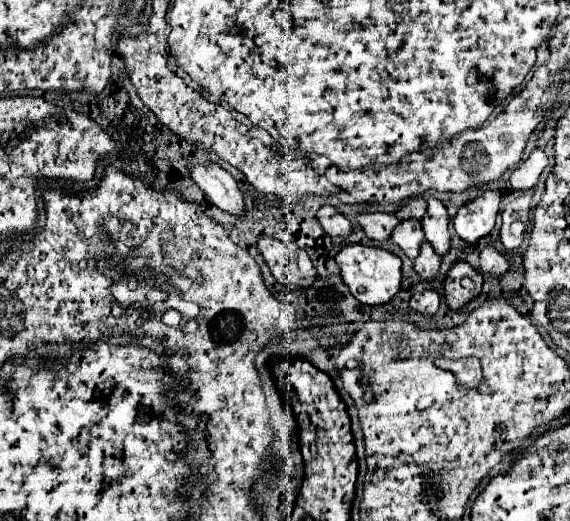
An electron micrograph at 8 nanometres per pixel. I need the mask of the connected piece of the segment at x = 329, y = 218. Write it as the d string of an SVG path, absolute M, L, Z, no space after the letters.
M323 205L317 211L317 219L319 219L321 227L325 229L325 233L331 235L331 237L345 239L351 233L351 229L353 229L351 221L347 217L343 217L333 205Z

